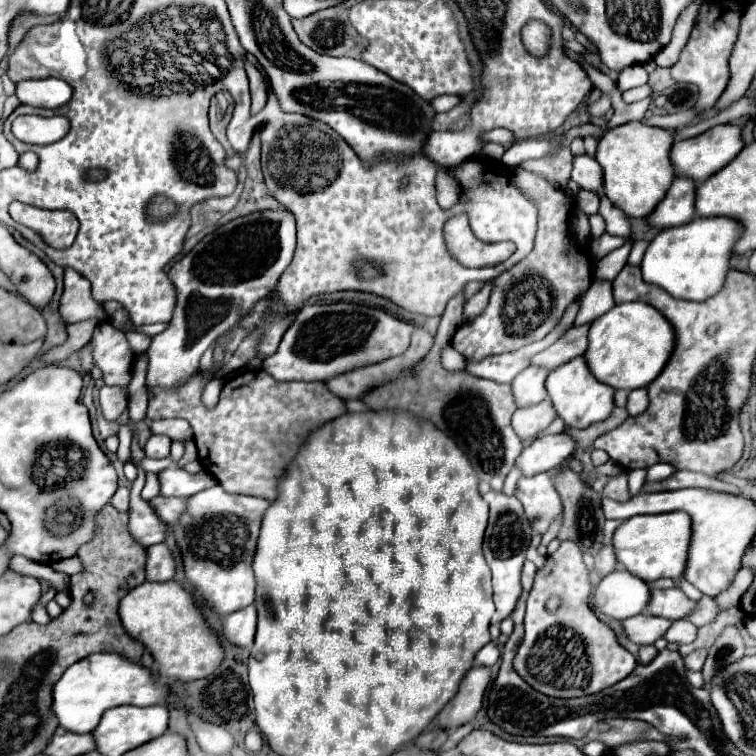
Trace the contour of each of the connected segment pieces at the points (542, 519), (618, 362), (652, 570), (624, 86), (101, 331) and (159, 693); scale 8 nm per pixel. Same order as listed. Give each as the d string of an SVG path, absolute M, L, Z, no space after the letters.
M546 472L532 478L520 478L516 498L522 502L532 532L536 534L544 534L562 514L560 496Z
M644 302L618 304L590 324L588 350L584 352L592 376L612 388L634 390L648 386L664 368L674 348L672 324Z
M668 512L656 516L632 516L614 532L614 552L618 564L644 582L658 578L680 578L688 558L690 516L686 512Z
M632 64L632 66L626 66L620 74L618 74L618 90L630 90L630 88L636 88L636 86L642 86L646 84L648 80L648 72L640 66L640 64Z
M108 322L96 326L92 334L92 352L108 386L126 388L130 382L132 350L122 330L114 330Z
M120 654L88 656L70 666L52 688L52 712L56 714L58 724L74 734L92 732L108 708L122 704L152 706L158 702L174 702L174 696L156 684L156 676L150 670L122 658Z

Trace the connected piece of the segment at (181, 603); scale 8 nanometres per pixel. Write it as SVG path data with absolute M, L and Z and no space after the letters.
M172 580L144 582L136 586L120 600L118 614L124 630L128 630L128 636L142 642L158 664L160 676L164 678L176 682L194 682L210 676L224 658L218 638L204 622L192 594L182 590L182 586Z

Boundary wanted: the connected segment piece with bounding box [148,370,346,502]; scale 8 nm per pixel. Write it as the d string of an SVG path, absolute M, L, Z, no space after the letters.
M262 370L230 378L224 384L220 402L214 410L206 410L200 402L204 386L206 380L196 376L178 390L156 394L158 388L148 388L148 418L186 418L194 428L194 442L202 468L210 472L226 492L256 496L270 502L276 498L278 476L294 460L304 442L302 436L312 428L306 424L320 426L346 412L344 402L334 396L324 382L276 382Z

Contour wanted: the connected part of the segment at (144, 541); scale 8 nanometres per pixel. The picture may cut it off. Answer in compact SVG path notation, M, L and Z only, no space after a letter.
M142 468L138 469L138 476L132 484L130 494L130 518L128 518L128 532L136 542L140 542L144 548L164 542L166 524L154 514L152 506L140 498L140 490L145 484L146 474Z

